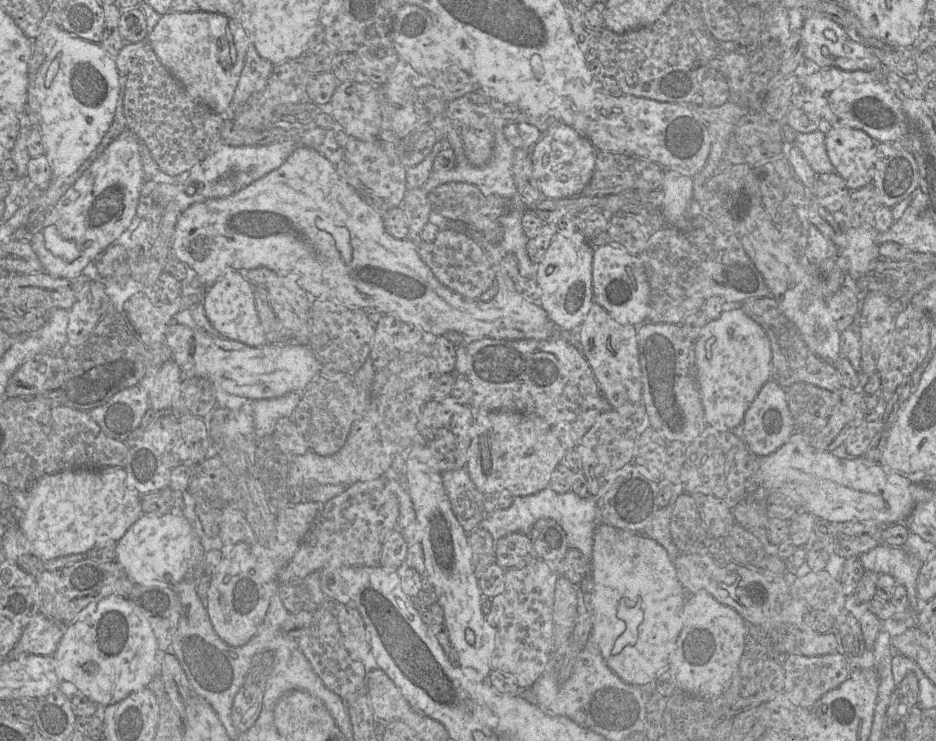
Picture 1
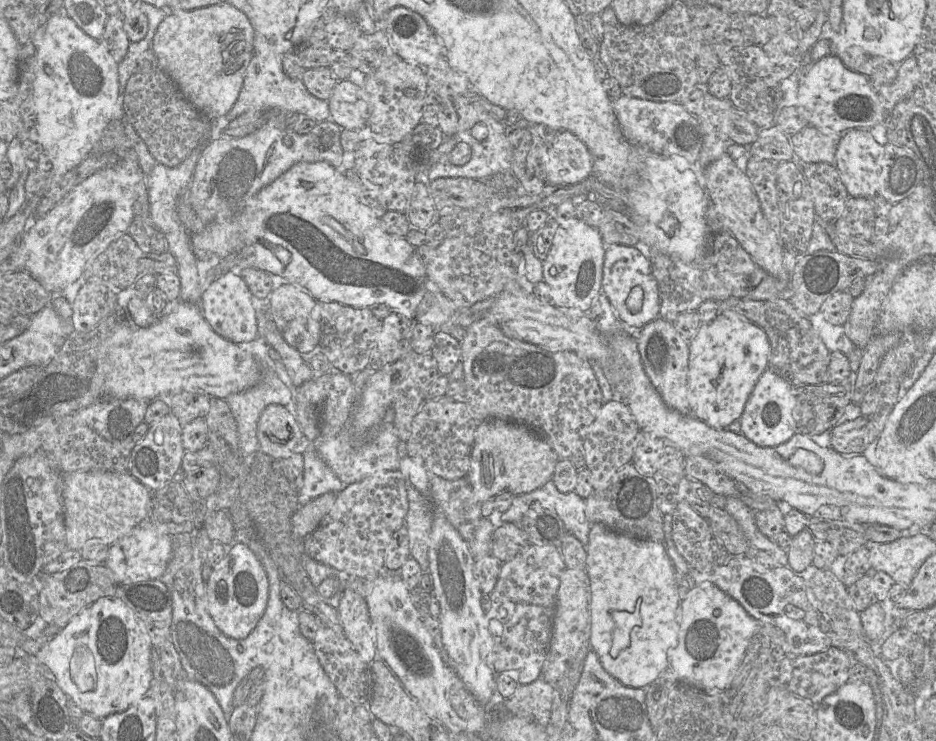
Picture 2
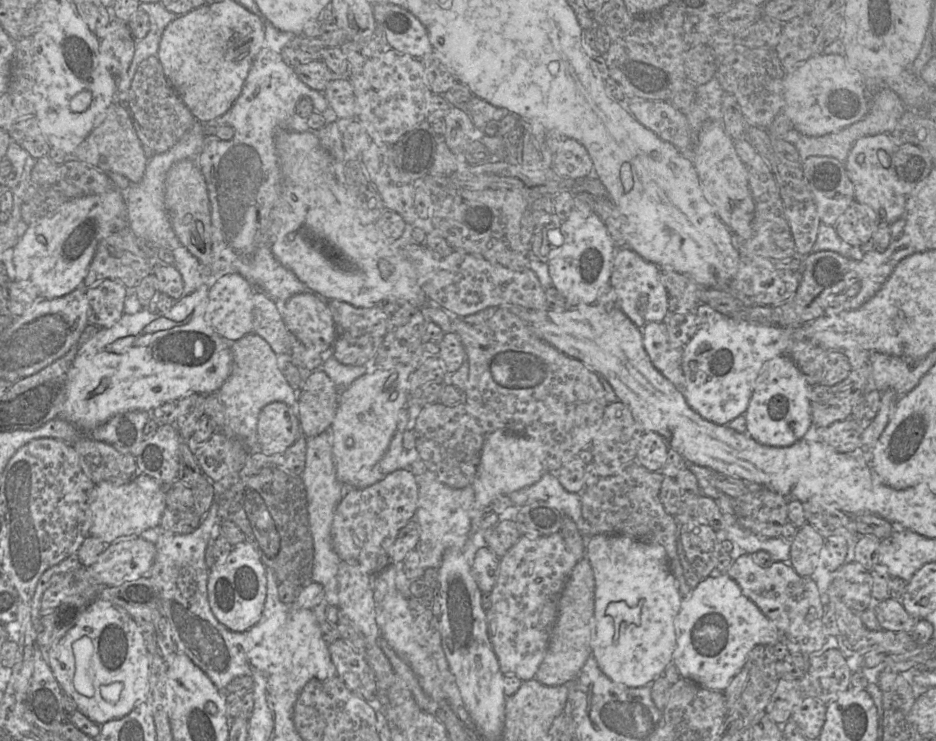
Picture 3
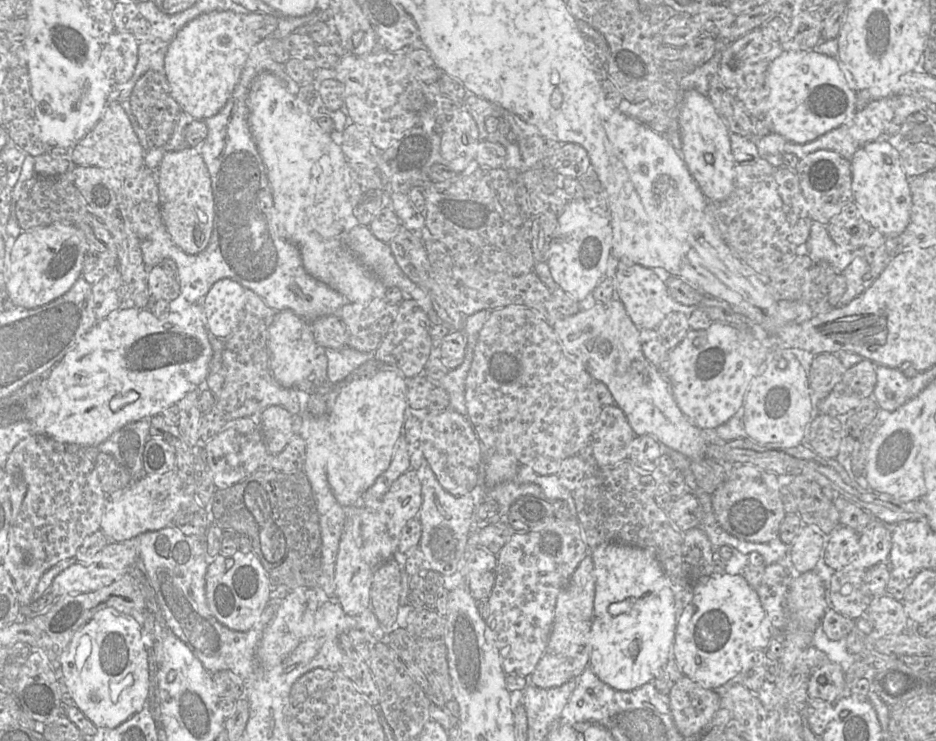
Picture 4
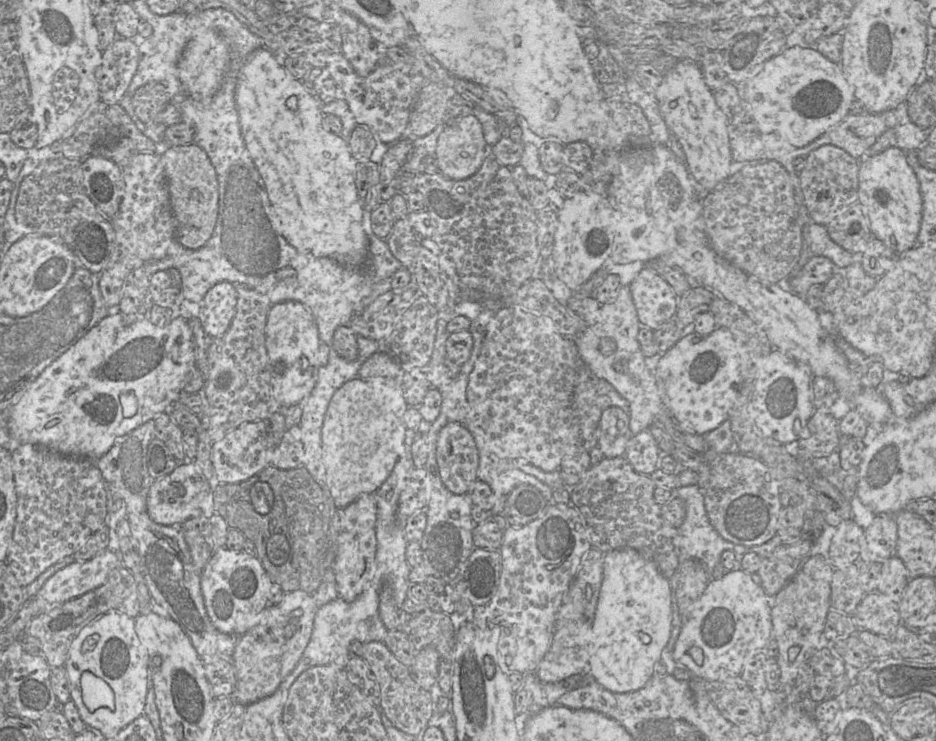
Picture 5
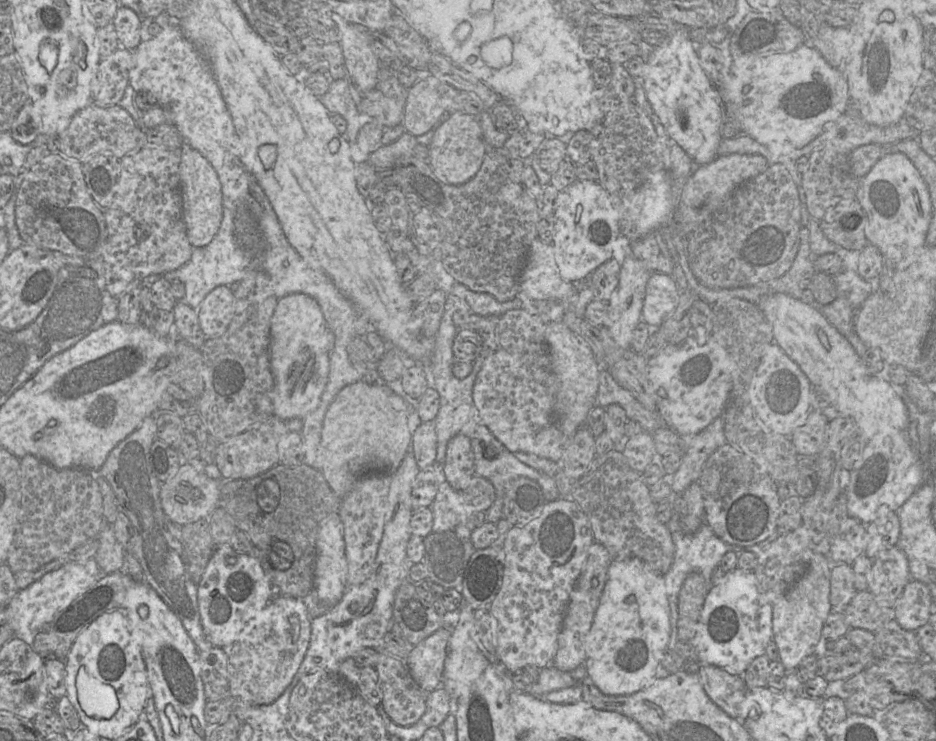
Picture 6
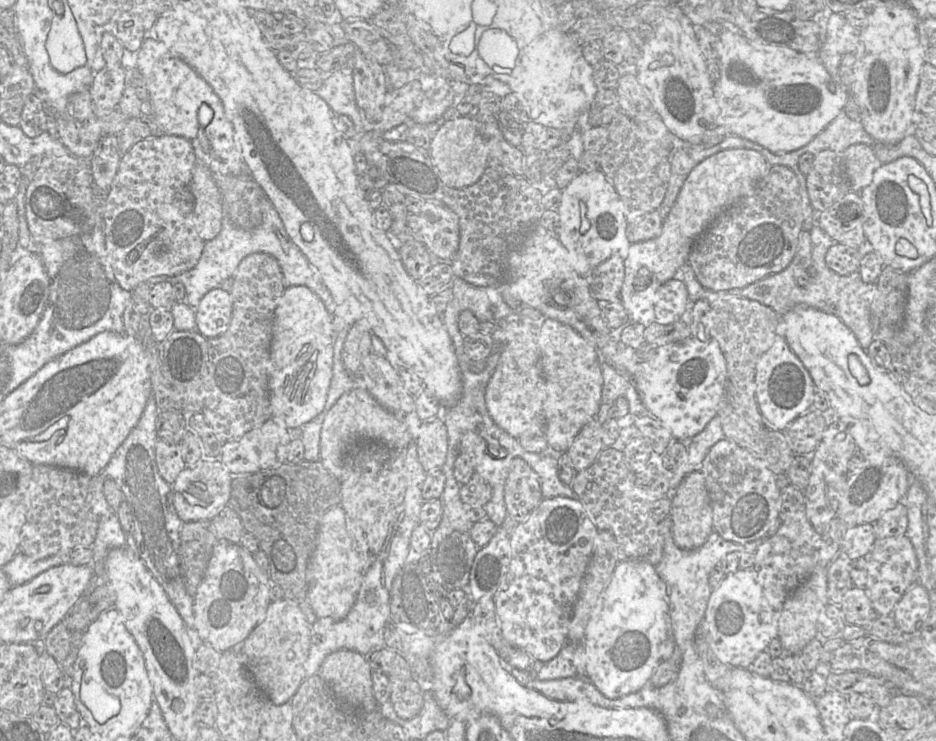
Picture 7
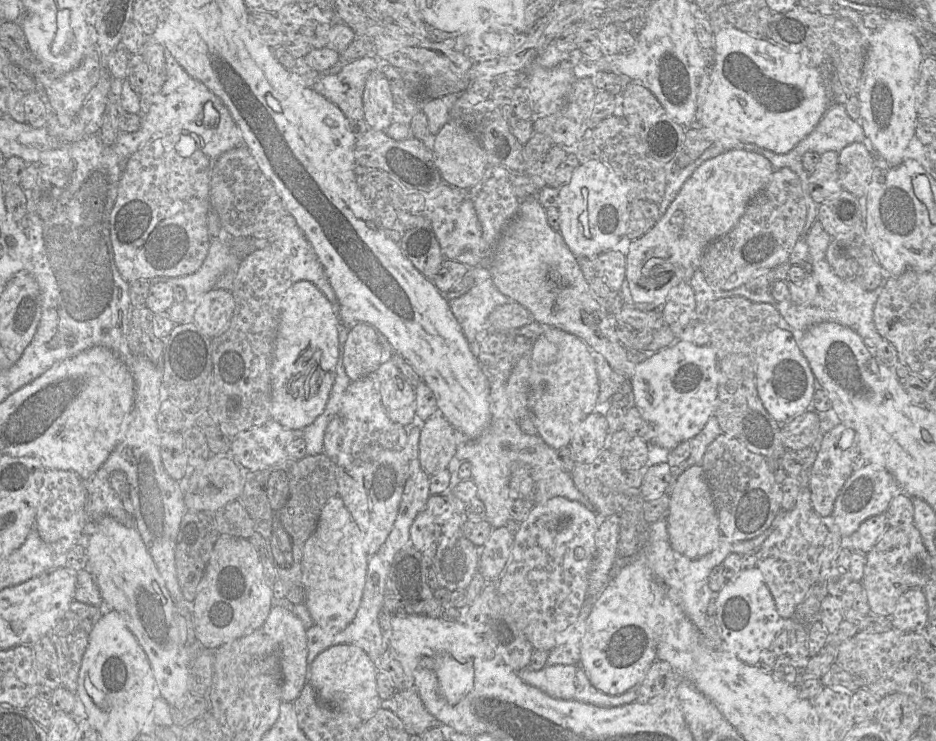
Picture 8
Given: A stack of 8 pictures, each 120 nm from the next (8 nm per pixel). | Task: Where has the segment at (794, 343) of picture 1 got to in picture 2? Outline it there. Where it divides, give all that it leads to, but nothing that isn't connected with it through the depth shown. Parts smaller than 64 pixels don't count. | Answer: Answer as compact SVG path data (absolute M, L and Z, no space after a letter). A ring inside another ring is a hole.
M731 297L720 302L722 310L732 310L761 327L770 342L769 366L792 386L827 382L830 351L813 328L809 316L799 312L785 297L752 300Z

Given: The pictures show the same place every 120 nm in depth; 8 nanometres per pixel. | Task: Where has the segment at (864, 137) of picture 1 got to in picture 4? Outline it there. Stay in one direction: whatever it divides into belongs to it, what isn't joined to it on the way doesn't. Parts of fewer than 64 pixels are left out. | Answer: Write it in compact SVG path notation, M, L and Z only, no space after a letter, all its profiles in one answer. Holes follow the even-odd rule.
M879 139L860 147L850 162L854 203L858 205L863 219L885 237L901 235L910 222L912 194L910 181L902 167L899 151L888 143L888 141Z

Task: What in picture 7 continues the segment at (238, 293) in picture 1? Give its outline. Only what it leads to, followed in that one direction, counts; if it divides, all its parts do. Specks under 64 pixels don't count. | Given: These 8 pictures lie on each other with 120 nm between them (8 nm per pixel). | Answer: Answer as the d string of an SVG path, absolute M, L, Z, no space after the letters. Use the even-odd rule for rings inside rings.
M218 287L207 292L196 308L198 332L212 339L229 327L233 314L231 293Z

